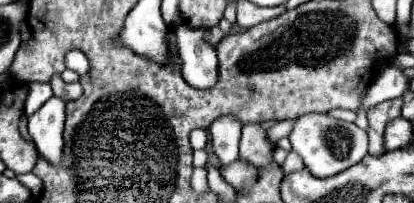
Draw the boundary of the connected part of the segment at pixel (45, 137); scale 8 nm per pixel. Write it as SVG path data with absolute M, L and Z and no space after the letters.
M54 97L48 99L28 121L28 131L42 157L50 163L62 159L62 129L64 129L64 101Z

